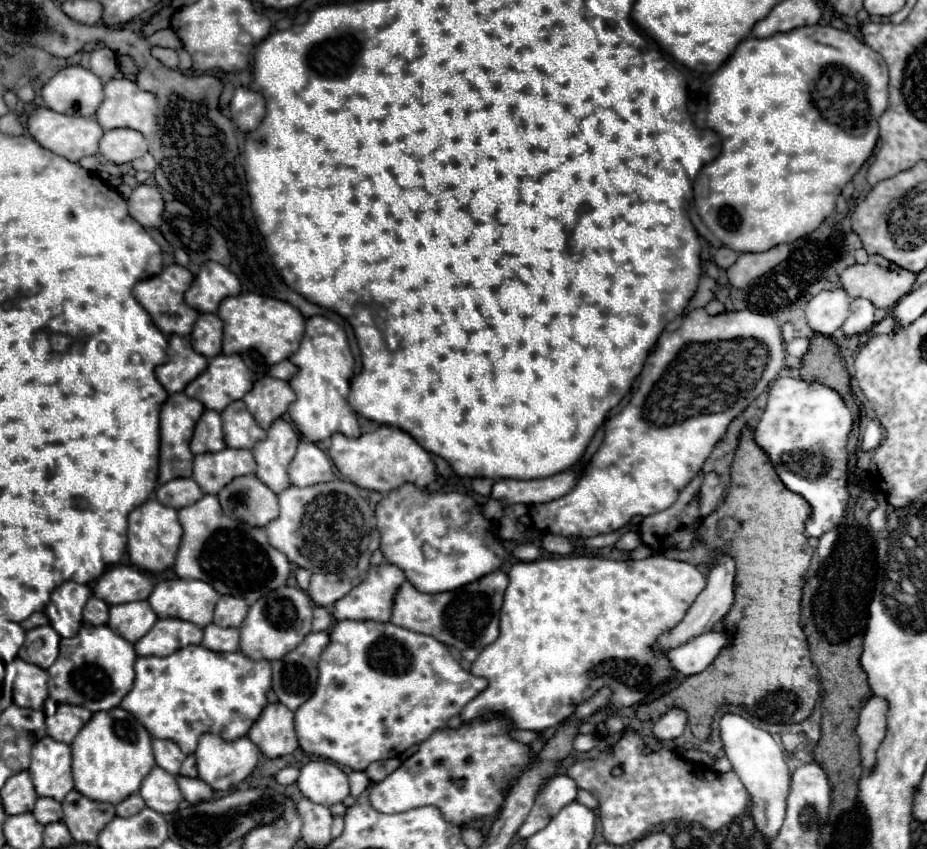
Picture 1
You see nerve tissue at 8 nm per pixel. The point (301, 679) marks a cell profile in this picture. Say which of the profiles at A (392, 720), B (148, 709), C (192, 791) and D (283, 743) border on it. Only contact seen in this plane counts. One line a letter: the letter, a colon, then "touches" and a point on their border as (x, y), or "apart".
A: touches (317, 673)
B: touches (271, 675)
C: apart
D: touches (286, 706)

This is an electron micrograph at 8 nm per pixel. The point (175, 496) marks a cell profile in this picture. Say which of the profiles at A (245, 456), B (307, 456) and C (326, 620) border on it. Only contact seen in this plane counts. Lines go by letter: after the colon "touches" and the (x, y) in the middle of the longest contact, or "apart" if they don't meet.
A: touches (198, 484)
B: apart
C: apart

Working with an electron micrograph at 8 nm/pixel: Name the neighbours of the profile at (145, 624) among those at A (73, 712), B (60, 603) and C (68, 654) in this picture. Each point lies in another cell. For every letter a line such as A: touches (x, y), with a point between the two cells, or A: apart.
A: apart
B: apart
C: touches (119, 634)

